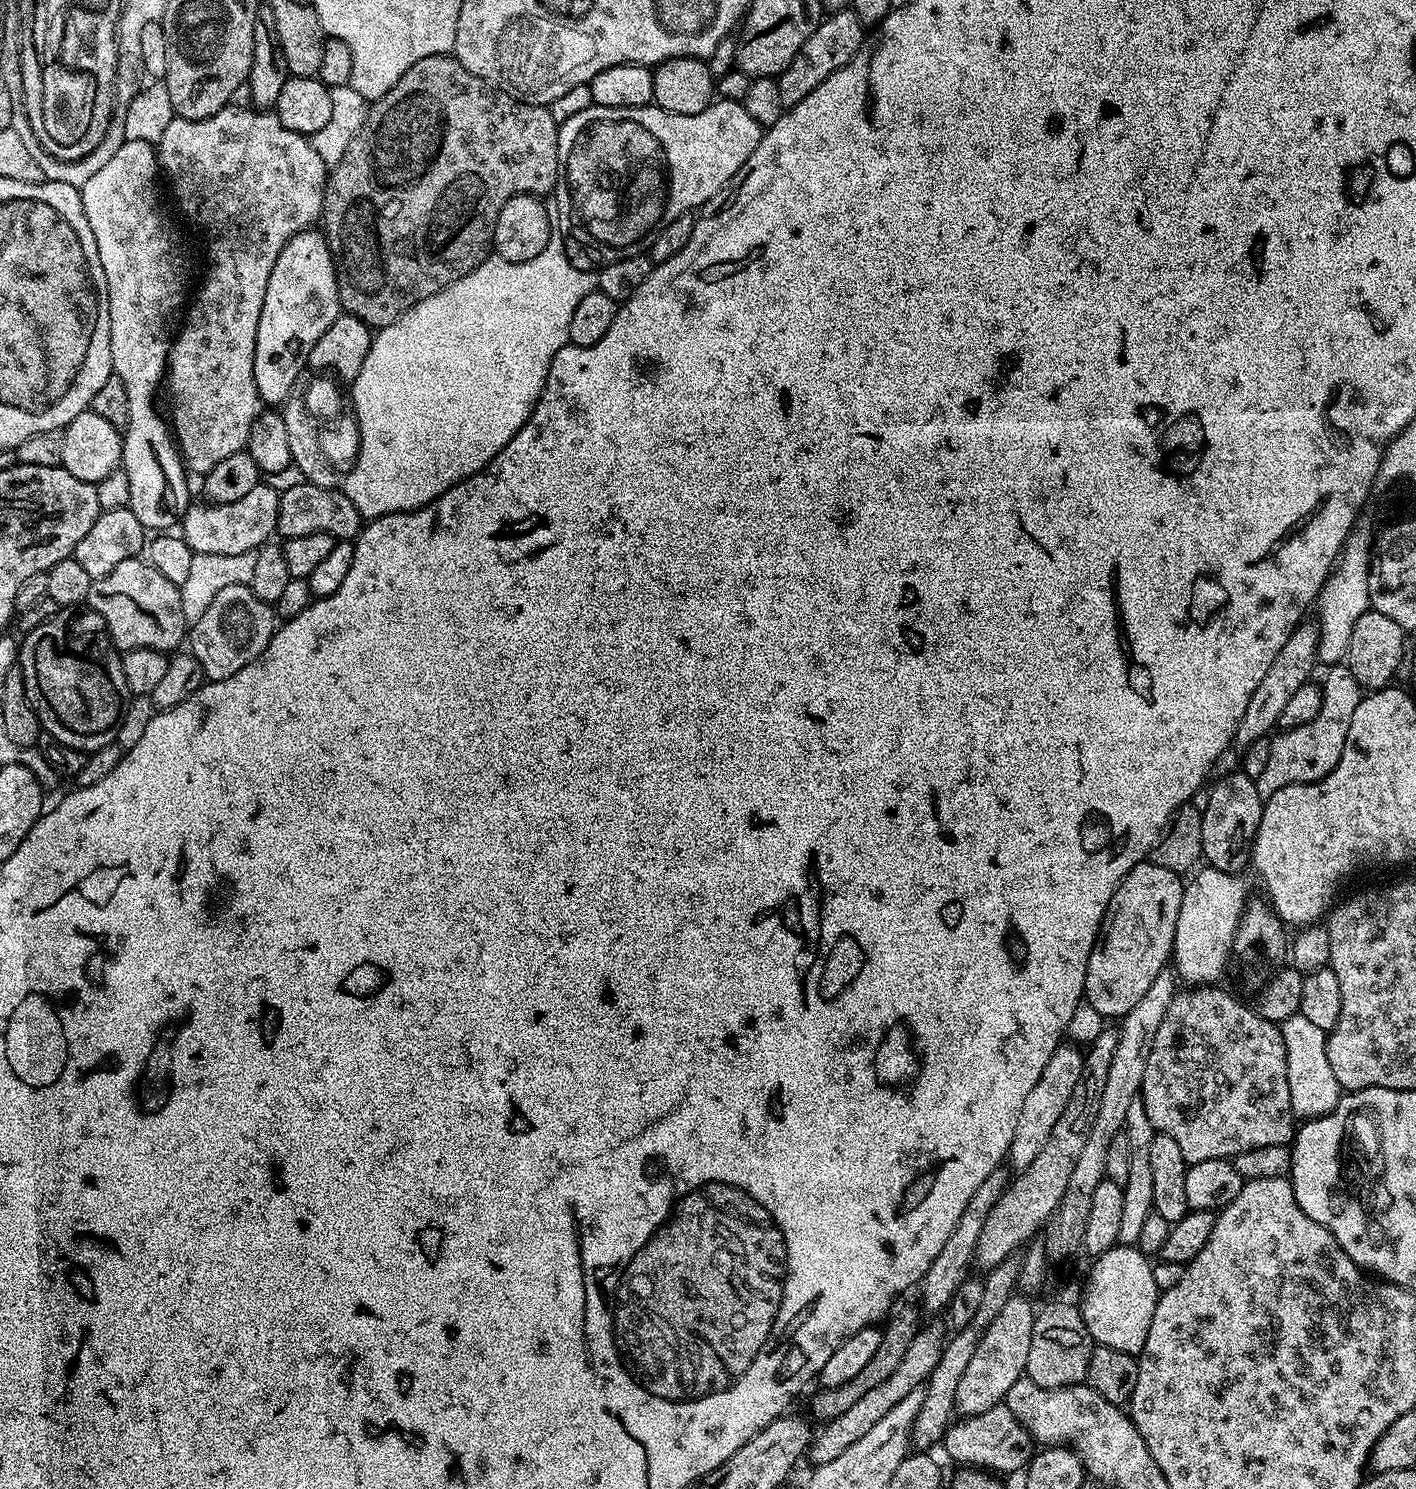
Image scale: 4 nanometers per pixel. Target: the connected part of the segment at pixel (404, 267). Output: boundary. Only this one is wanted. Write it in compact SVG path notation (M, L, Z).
M455 55L431 56L414 62L414 66L410 66L410 70L406 70L406 74L398 78L395 86L367 109L364 124L354 134L353 141L342 155L342 160L329 171L328 183L324 185L322 231L332 251L332 261L336 267L341 309L360 319L372 330L379 330L390 326L402 313L410 310L418 302L438 294L446 286L458 282L458 278L470 274L470 270L474 270L493 251L492 235L502 206L506 206L506 202L512 196L523 194L544 198L555 189L559 133L560 129L547 106L525 104L523 100L516 100L510 94L498 91L482 78L470 74L470 70L466 70L466 66L462 66Z

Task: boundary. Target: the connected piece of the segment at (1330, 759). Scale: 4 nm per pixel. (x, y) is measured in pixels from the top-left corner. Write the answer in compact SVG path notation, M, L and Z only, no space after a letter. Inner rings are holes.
M1347 670L1329 672L1332 673L1322 680L1324 690L1322 710L1318 710L1314 722L1306 722L1306 726L1285 728L1279 733L1281 736L1273 735L1271 737L1270 758L1267 760L1262 774L1258 774L1258 778L1255 780L1261 800L1268 800L1275 792L1286 786L1318 782L1322 778L1326 778L1326 774L1330 774L1334 770L1334 766L1338 766L1338 758L1342 758L1342 746L1346 746L1346 734L1350 730L1350 722L1354 722L1354 710L1358 710L1358 702L1362 699L1362 689L1358 678L1354 678L1354 674L1350 674Z

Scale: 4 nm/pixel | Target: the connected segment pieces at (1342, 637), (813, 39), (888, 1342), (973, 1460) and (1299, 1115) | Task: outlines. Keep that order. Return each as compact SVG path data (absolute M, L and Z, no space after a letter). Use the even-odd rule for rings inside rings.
M1363 526L1357 527L1348 535L1348 540L1344 544L1344 548L1340 552L1340 559L1336 562L1336 567L1328 576L1328 580L1324 584L1324 588L1320 591L1318 597L1318 609L1320 608L1320 620L1318 619L1318 627L1320 629L1320 645L1316 651L1319 663L1332 664L1328 666L1336 666L1336 664L1345 659L1348 655L1348 647L1350 646L1350 634L1354 631L1354 622L1358 622L1358 618L1362 618L1364 612L1369 611L1368 602L1368 566L1372 563L1374 555L1374 536L1371 536Z
M850 10L833 12L825 15L816 29L802 42L802 50L794 54L794 62L786 66L786 70L778 77L778 91L785 109L793 108L806 94L810 94L817 86L822 86L834 70L846 66L858 54L858 50L866 43L866 25Z
M897 1302L893 1304L891 1312L888 1313L886 1321L882 1326L882 1342L878 1342L878 1350L874 1350L874 1358L870 1358L870 1362L866 1362L866 1366L862 1370L858 1370L858 1374L854 1374L854 1378L850 1378L850 1382L846 1382L837 1388L820 1388L812 1396L812 1416L813 1421L827 1422L838 1418L838 1414L844 1414L850 1406L854 1406L854 1402L858 1402L858 1398L862 1398L862 1394L866 1394L869 1390L874 1390L874 1386L886 1382L886 1378L890 1378L890 1374L894 1374L894 1370L898 1370L898 1362L902 1362L902 1358L906 1358L906 1350L910 1350L910 1346L914 1342L914 1338L920 1333L922 1327L922 1312L919 1307L916 1308L912 1304L903 1304Z
M1006 1402L995 1404L982 1414L961 1417L953 1421L944 1432L942 1448L960 1466L977 1467L1000 1472L1021 1473L1034 1455L1034 1441L1024 1431L1023 1424L1014 1416Z
M1299 1014L1282 1021L1280 1033L1286 1046L1286 1082L1290 1082L1290 1106L1293 1117L1303 1122L1315 1120L1317 1116L1334 1111L1340 1101L1342 1089L1338 1078L1334 1078L1330 1058L1326 1056L1327 1035Z

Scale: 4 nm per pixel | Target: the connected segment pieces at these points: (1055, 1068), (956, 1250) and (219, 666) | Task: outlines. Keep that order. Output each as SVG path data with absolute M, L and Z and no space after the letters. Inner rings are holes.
M1072 1042L1060 1043L1054 1054L1050 1054L1050 1062L1046 1062L1038 1082L1034 1082L1034 1090L1030 1090L1030 1094L1026 1094L1026 1102L1022 1102L1022 1114L1018 1114L1018 1126L1014 1126L1014 1138L1010 1138L1006 1160L1013 1169L1030 1166L1042 1146L1046 1146L1046 1138L1050 1138L1054 1122L1062 1118L1062 1110L1066 1110L1066 1102L1070 1102L1074 1086L1078 1086L1078 1078L1082 1078L1083 1061L1084 1052Z
M1004 1166L995 1168L990 1174L990 1178L986 1178L986 1182L982 1182L982 1186L978 1186L978 1190L974 1190L974 1198L970 1198L966 1210L962 1210L962 1218L958 1218L958 1226L954 1226L954 1231L950 1234L950 1238L946 1238L942 1251L938 1253L938 1258L934 1258L930 1270L926 1270L924 1279L918 1285L920 1296L924 1299L922 1308L925 1313L943 1313L947 1309L954 1290L958 1290L958 1286L966 1278L967 1272L964 1271L967 1270L968 1264L970 1268L973 1263L978 1234L982 1234L982 1222L986 1222L986 1214L990 1214L994 1202L1004 1193L1004 1189L1010 1183L1010 1172L1008 1176L1007 1171L1009 1172L1009 1169Z
M249 585L226 586L214 594L214 602L210 602L206 614L191 625L190 651L194 658L198 658L205 681L219 680L238 674L238 670L259 660L277 627L273 605L255 596Z

